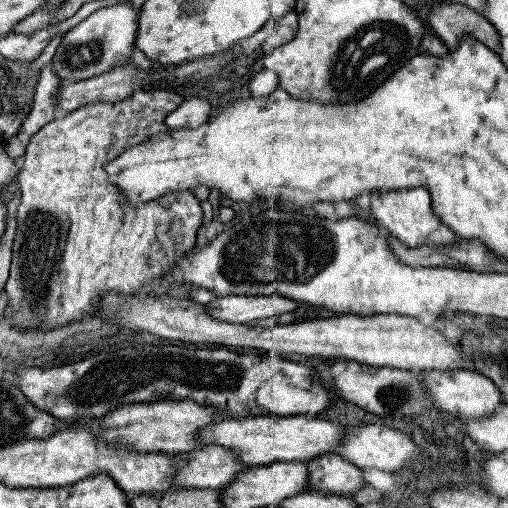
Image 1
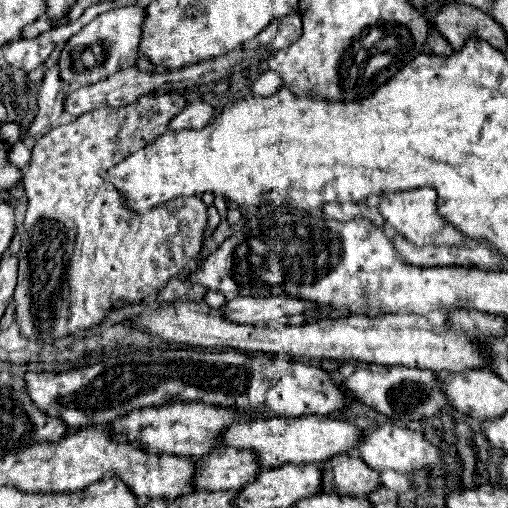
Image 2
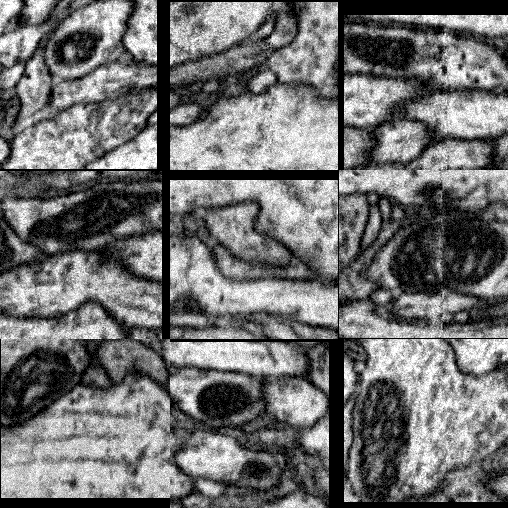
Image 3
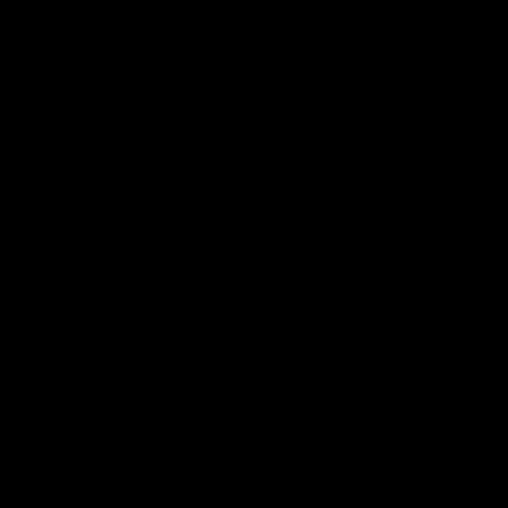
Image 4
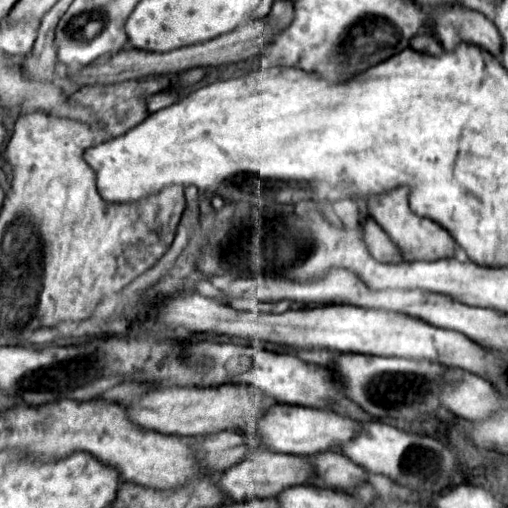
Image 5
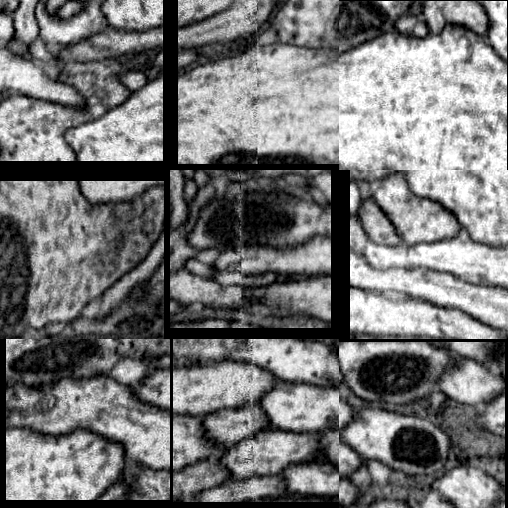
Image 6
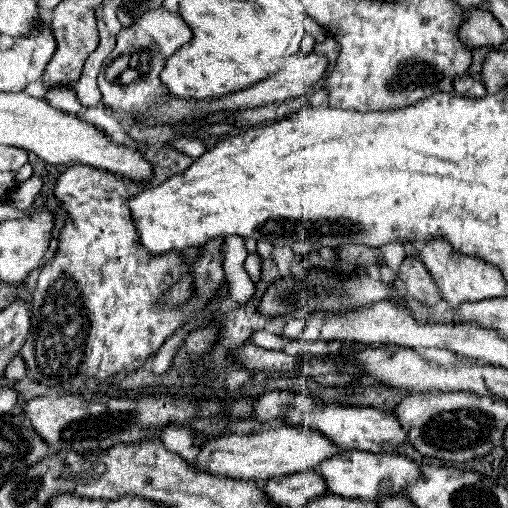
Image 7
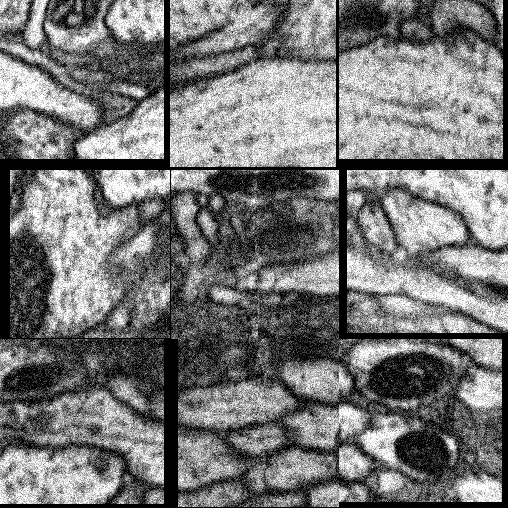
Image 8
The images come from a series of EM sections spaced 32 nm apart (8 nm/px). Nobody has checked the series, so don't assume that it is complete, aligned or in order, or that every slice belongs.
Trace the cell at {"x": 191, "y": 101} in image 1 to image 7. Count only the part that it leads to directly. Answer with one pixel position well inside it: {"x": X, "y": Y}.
{"x": 192, "y": 148}

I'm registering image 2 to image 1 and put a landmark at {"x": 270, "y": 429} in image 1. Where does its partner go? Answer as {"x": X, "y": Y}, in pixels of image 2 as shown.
{"x": 280, "y": 430}

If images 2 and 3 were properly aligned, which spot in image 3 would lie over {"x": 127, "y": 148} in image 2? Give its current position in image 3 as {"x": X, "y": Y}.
{"x": 109, "y": 143}

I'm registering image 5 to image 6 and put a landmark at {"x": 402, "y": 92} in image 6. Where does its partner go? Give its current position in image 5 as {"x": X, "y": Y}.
{"x": 416, "y": 111}

